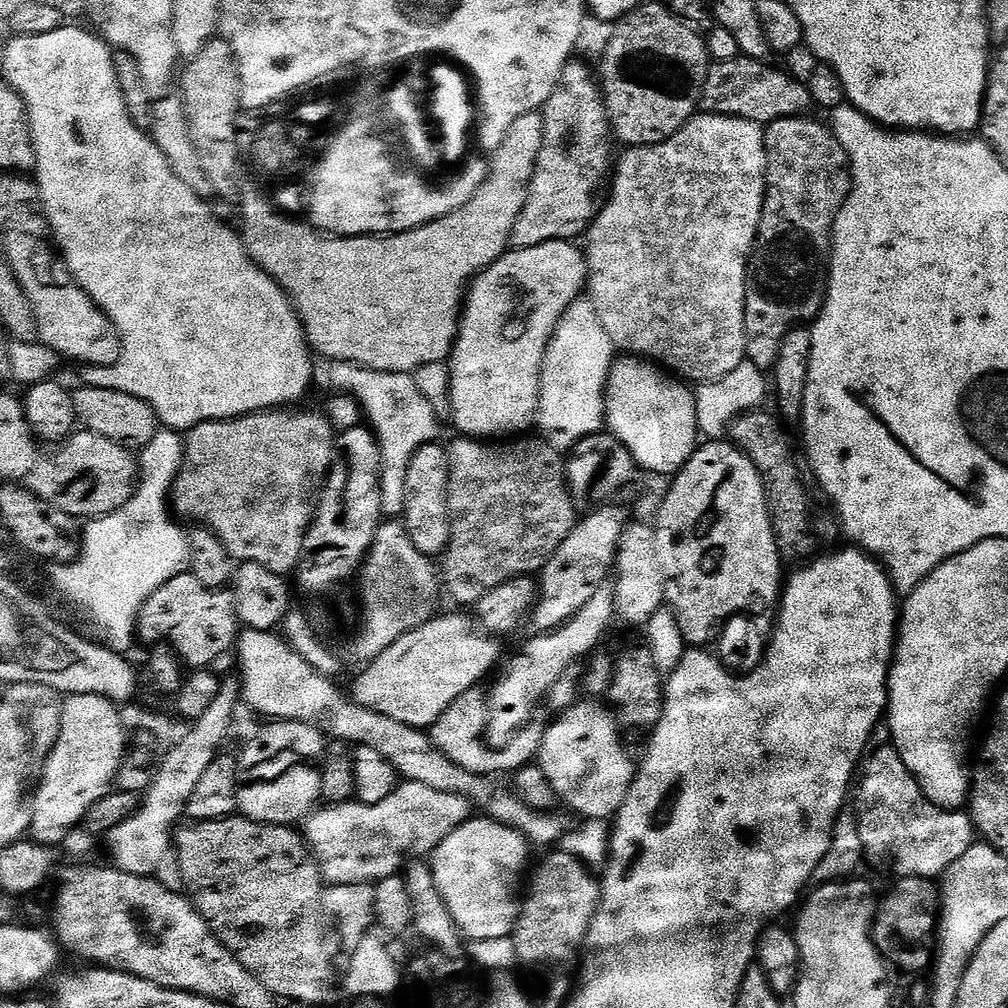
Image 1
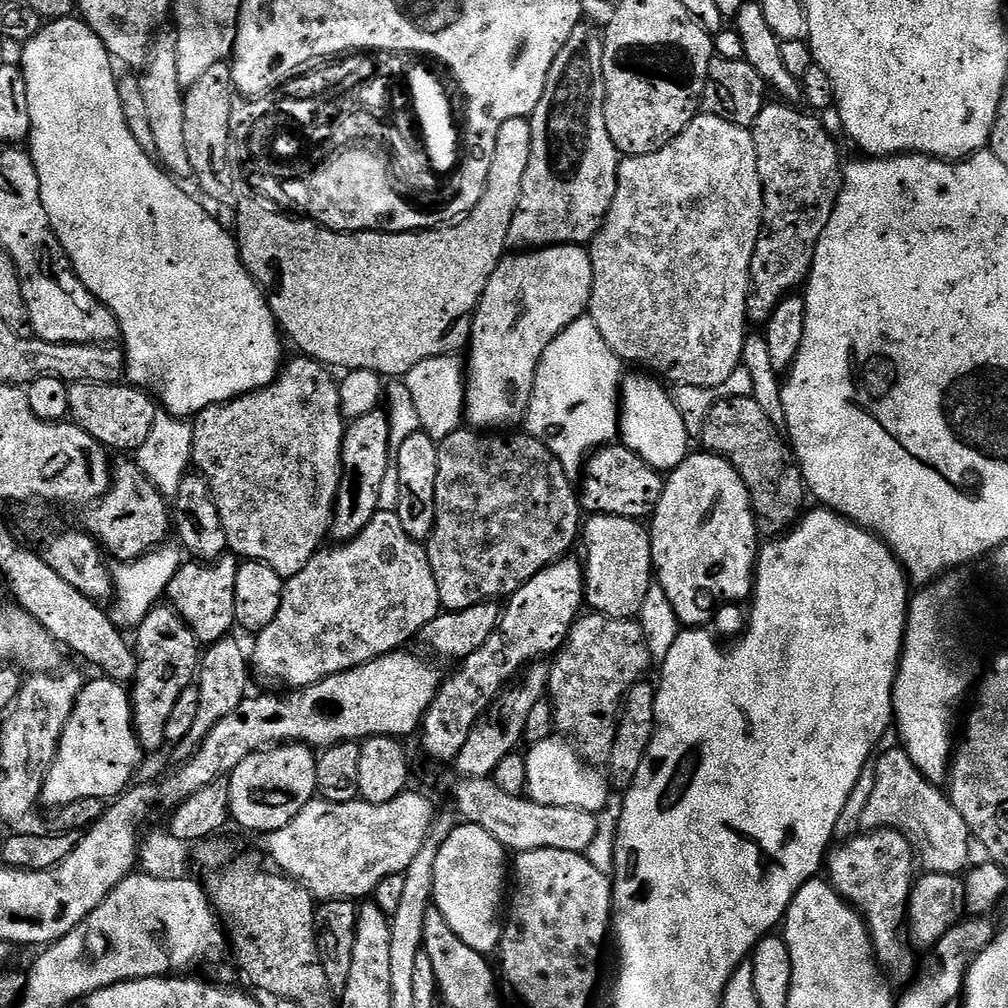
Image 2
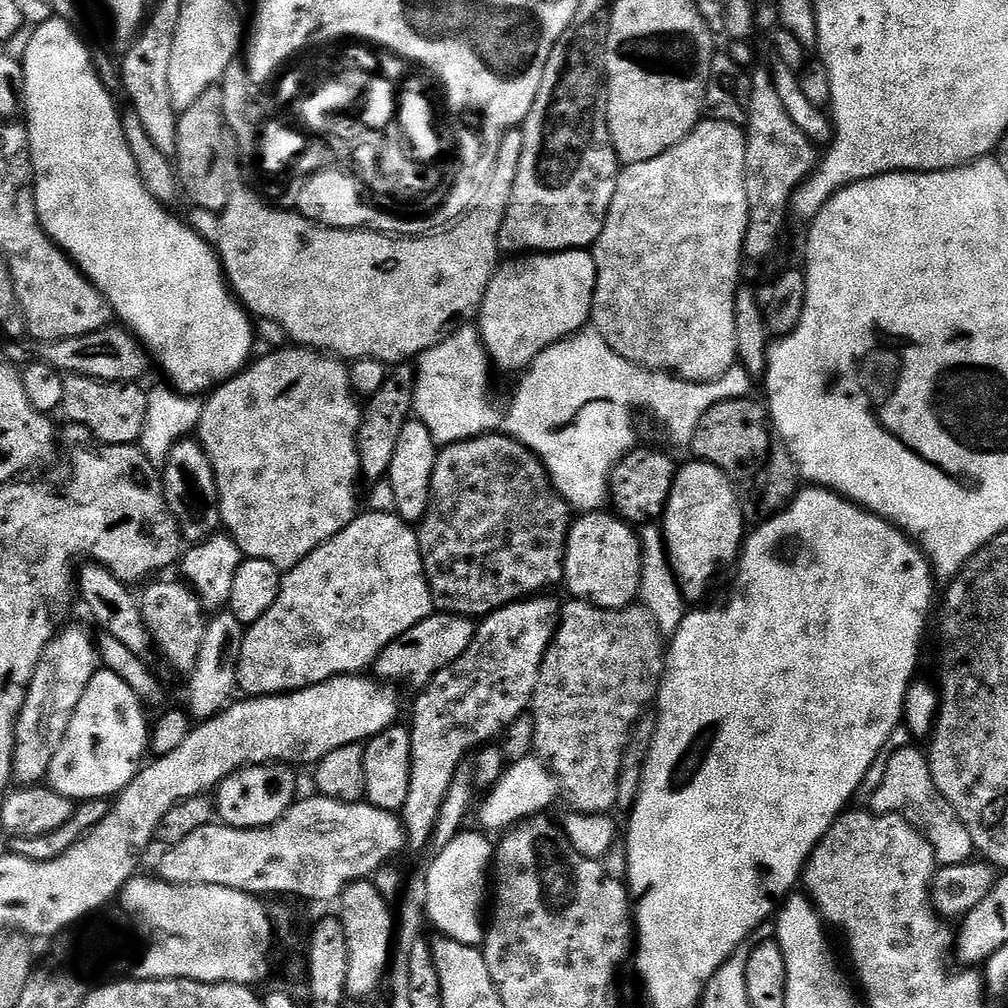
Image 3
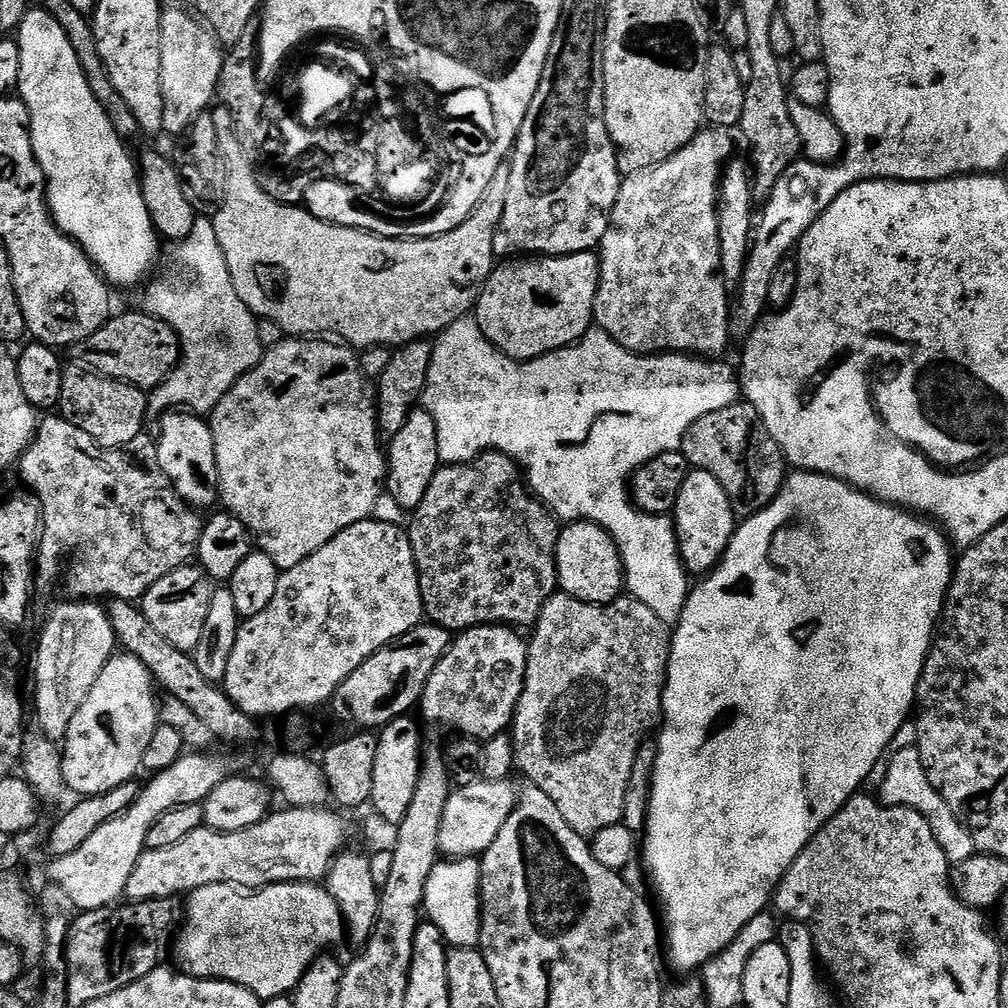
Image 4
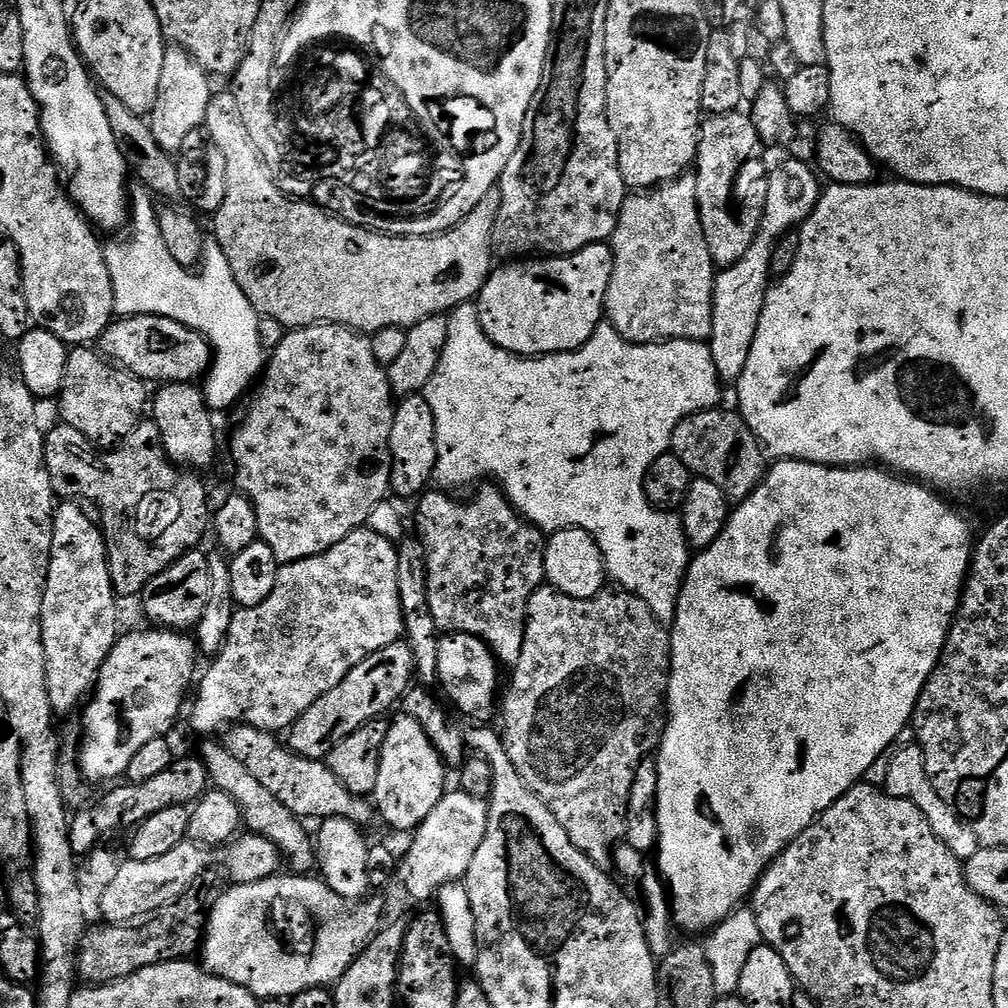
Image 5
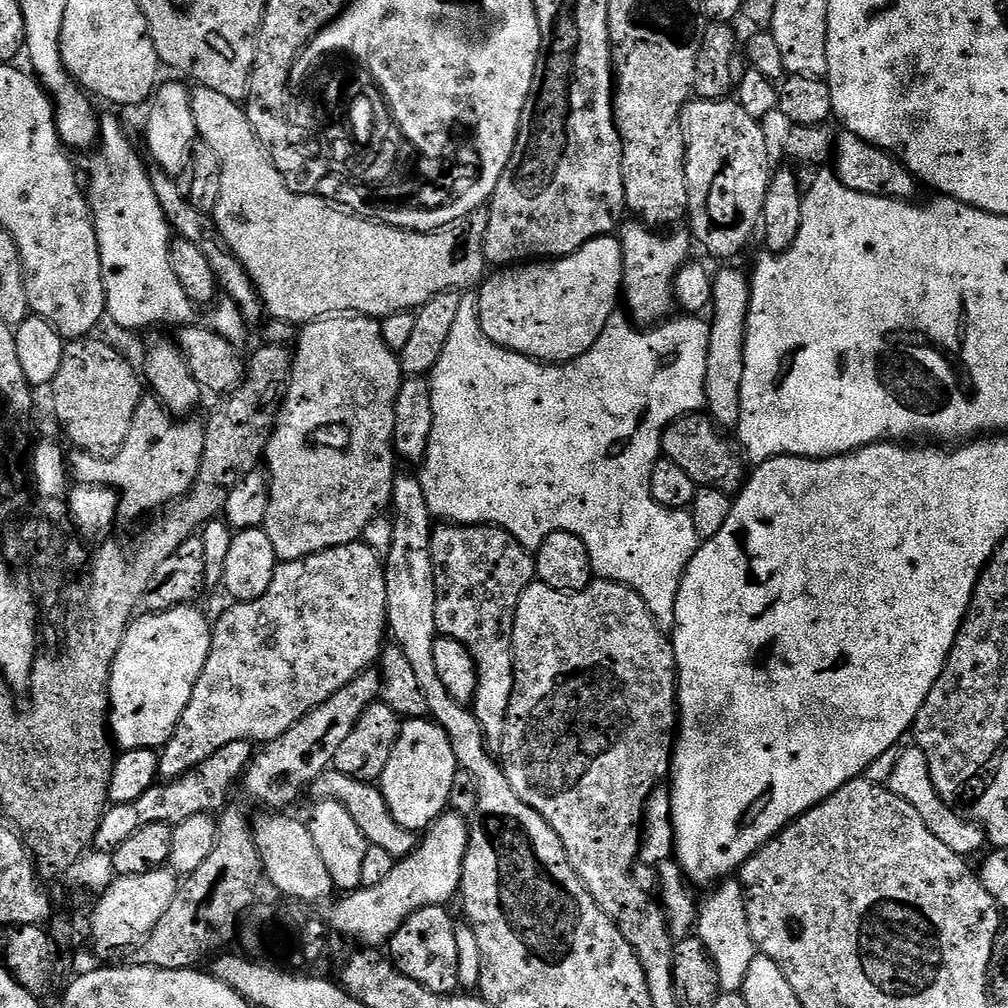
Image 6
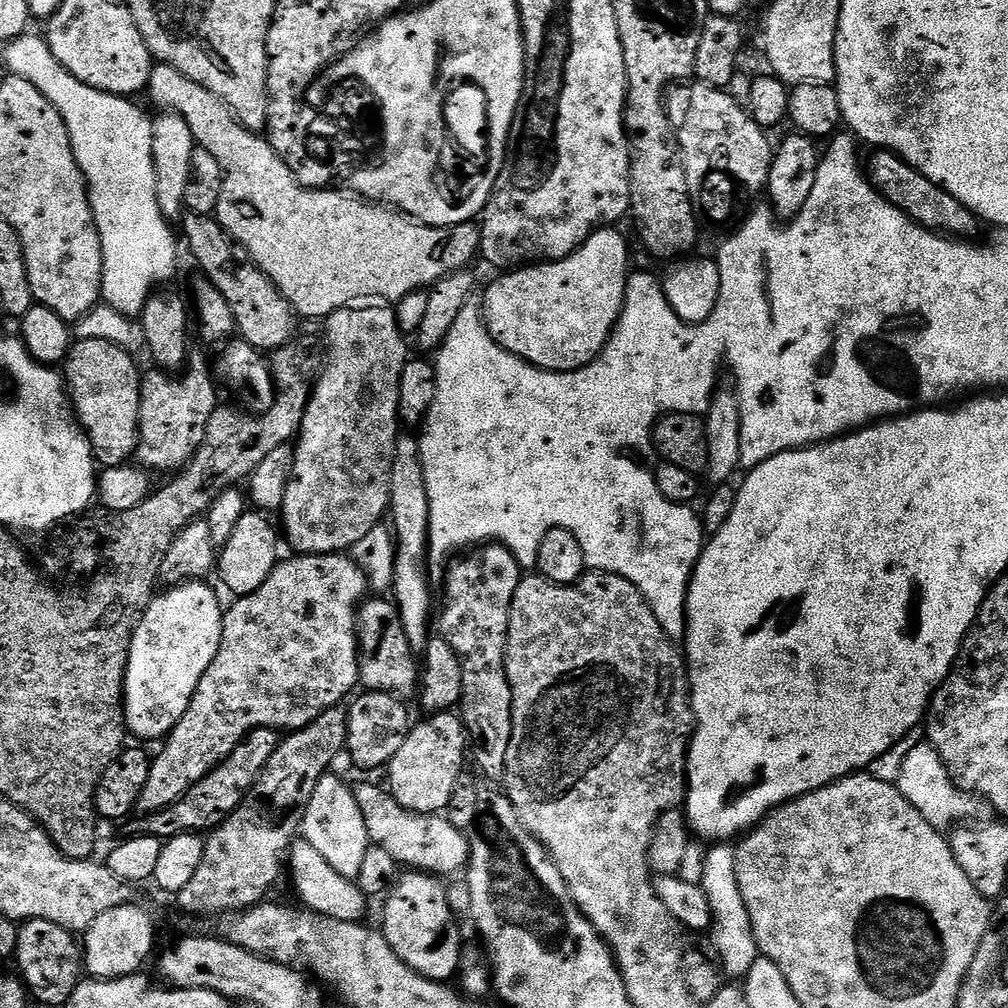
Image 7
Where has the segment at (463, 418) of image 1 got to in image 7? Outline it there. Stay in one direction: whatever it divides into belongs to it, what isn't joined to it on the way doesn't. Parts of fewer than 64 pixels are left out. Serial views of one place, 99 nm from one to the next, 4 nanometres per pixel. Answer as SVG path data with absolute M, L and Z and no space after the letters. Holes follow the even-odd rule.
M615 227L593 232L581 248L561 260L532 262L505 271L484 292L482 311L488 332L510 354L551 372L573 372L586 366L606 346L624 309L624 291L630 279L628 244Z

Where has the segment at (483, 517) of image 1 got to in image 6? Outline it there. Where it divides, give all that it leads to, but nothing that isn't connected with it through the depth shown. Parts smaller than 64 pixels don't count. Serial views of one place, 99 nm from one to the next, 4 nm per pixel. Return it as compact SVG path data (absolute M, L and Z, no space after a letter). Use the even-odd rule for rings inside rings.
M451 522L441 523L432 529L430 546L434 566L434 618L441 637L457 640L471 654L476 664L476 692L470 707L476 721L482 726L484 743L489 752L499 753L506 730L506 718L516 675L512 665L512 627L516 617L518 598L536 580L536 561L529 549L523 548L504 528L495 526L465 526Z

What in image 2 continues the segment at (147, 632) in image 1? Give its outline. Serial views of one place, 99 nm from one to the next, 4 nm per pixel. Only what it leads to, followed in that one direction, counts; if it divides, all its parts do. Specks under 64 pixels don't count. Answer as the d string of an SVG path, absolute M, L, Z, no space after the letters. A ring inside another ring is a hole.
M225 554L219 560L211 562L184 562L174 574L166 593L166 600L177 614L192 627L193 634L201 645L216 644L229 635L231 628L237 627L234 614L234 582L238 582L238 570L241 561L235 555Z

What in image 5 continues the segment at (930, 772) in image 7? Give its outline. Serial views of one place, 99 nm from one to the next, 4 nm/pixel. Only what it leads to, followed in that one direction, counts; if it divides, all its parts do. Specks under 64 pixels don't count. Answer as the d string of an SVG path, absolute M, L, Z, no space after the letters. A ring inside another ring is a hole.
M914 743L905 748L897 747L891 753L890 770L886 773L886 782L882 788L889 796L914 802L914 806L918 806L918 810L922 810L922 814L926 814L926 822L930 822L930 830L934 830L934 834L946 846L946 850L950 850L950 854L954 854L962 862L974 858L974 854L978 854L982 845L978 842L974 830L966 827L956 817L956 811L950 806L946 806L946 802L942 802L942 798L938 798L938 790L934 790L934 786L926 774L926 758L922 754L919 744Z

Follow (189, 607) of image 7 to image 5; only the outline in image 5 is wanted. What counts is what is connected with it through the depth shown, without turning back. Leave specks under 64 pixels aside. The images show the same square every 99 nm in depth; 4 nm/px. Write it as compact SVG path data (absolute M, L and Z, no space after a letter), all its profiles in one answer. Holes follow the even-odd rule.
M180 630L152 631L156 632L121 635L116 641L116 647L100 667L100 678L96 682L94 695L87 701L88 709L87 704L83 709L84 745L78 748L78 763L85 781L119 781L127 773L134 754L138 754L146 742L159 736L167 737L168 731L175 726L180 716L180 707L184 704L184 687L192 680L192 659L197 659L198 645L191 635Z

